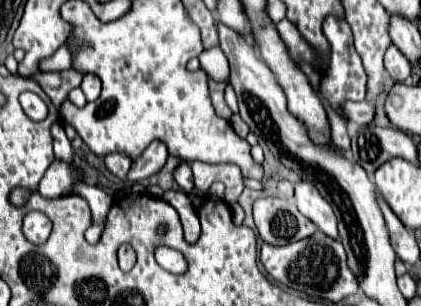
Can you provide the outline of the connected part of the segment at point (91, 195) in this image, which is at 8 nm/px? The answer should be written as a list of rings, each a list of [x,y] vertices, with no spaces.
[[[81,180],[73,186],[77,186],[77,192],[81,192],[81,198],[85,198],[89,202],[89,206],[93,208],[93,226],[103,226],[109,206],[113,204],[111,196],[107,196],[101,188],[89,186],[87,182],[81,182]]]

